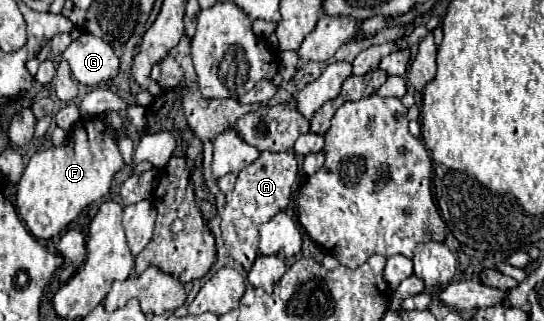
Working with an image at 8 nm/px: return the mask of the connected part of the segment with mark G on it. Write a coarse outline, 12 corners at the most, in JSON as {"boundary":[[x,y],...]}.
{"boundary":[[82,32],[62,54],[74,78],[100,86],[118,76],[114,50]]}

